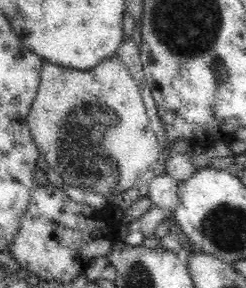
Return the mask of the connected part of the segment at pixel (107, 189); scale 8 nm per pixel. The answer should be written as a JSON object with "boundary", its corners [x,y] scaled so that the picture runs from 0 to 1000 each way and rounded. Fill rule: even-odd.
{"boundary":[[[472,194],[350,247],[187,215],[110,427],[195,580],[268,625],[264,639],[358,632],[382,667],[431,684],[553,649],[561,604],[618,587],[650,528],[573,319]]]}

